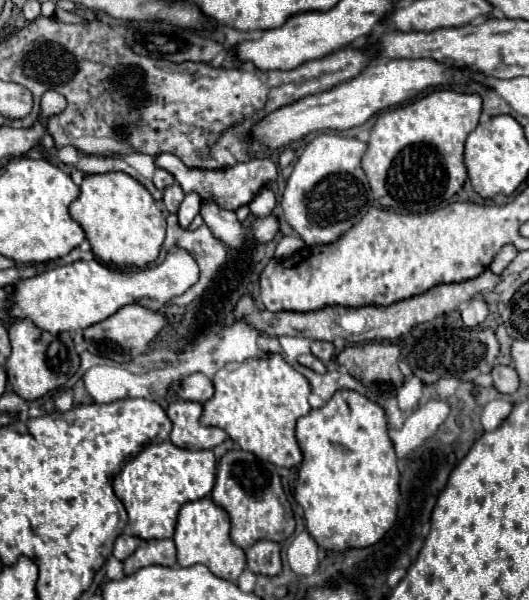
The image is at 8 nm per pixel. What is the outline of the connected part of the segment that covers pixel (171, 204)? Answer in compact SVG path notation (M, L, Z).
M174 183L174 185L170 185L170 187L164 189L164 205L166 205L166 209L170 213L178 211L182 199L184 199L184 191L182 191L182 187L178 183Z

